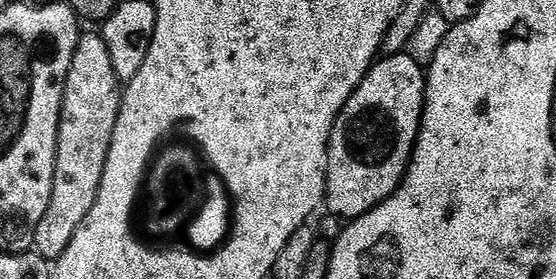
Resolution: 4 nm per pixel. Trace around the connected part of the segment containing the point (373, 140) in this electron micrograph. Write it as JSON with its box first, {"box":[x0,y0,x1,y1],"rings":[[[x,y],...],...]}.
{"box":[326,54,427,222],"rings":[[[407,54],[377,59],[371,70],[364,75],[364,81],[356,87],[354,94],[340,111],[328,143],[326,208],[334,215],[345,216],[343,219],[348,222],[357,220],[396,193],[408,172],[412,152],[416,149],[416,139],[424,117],[424,91],[427,85],[425,65]]]}

